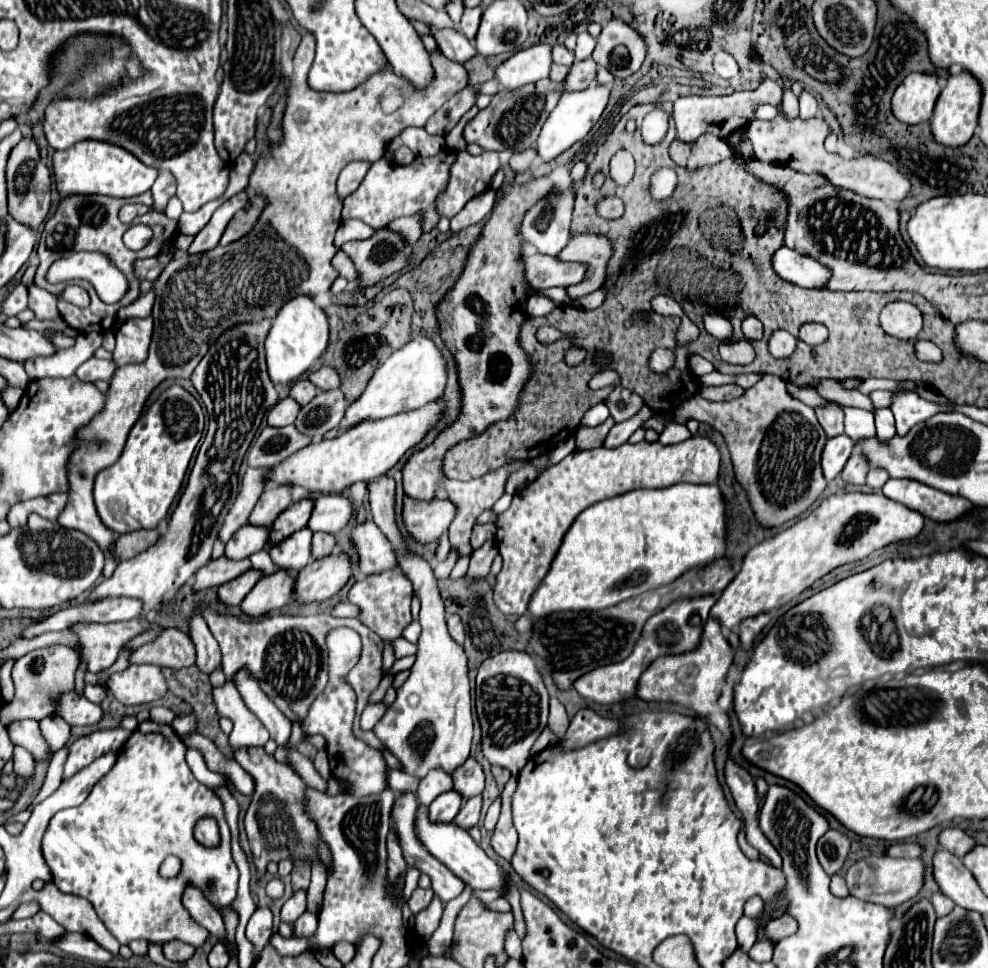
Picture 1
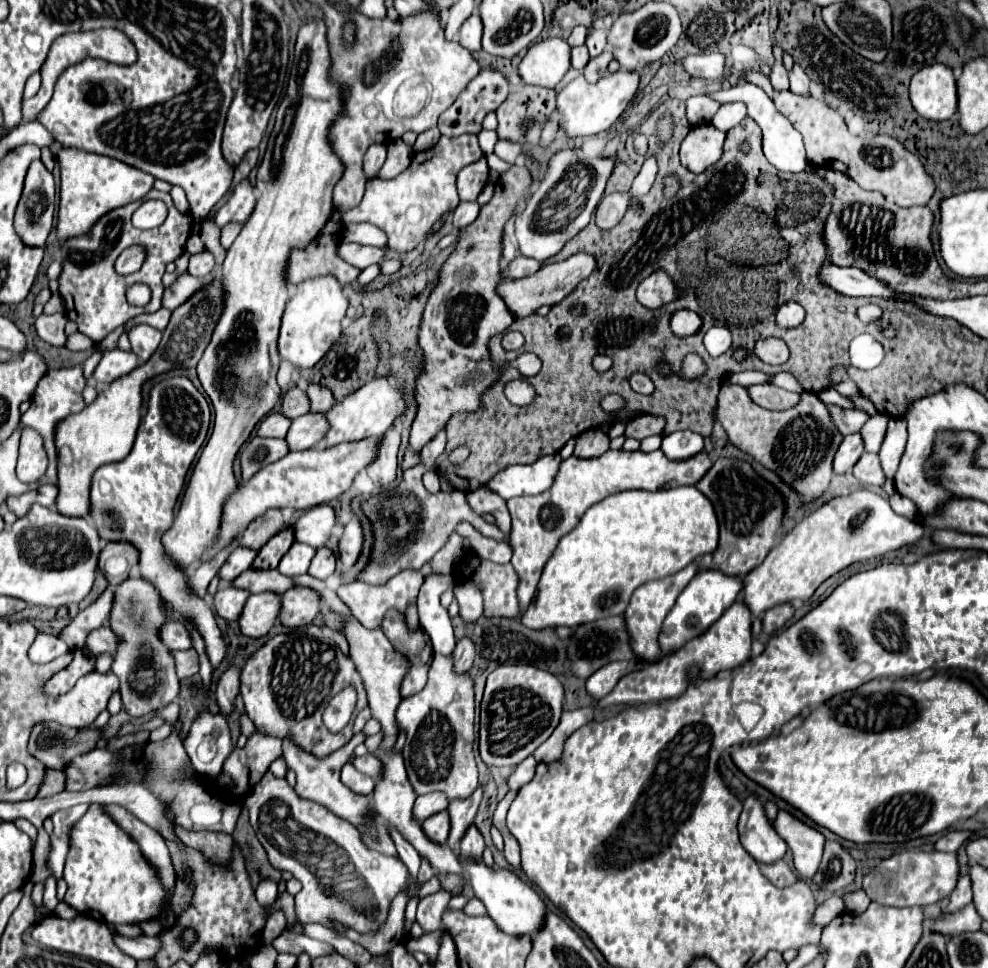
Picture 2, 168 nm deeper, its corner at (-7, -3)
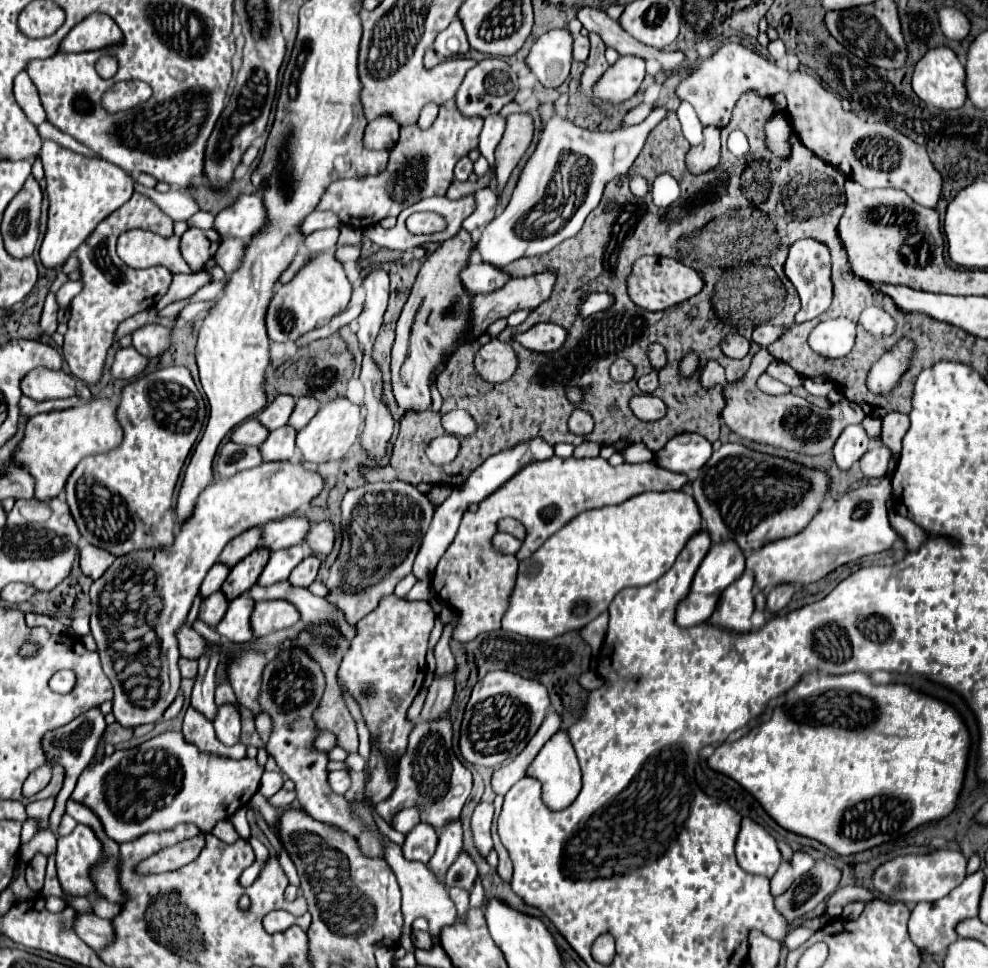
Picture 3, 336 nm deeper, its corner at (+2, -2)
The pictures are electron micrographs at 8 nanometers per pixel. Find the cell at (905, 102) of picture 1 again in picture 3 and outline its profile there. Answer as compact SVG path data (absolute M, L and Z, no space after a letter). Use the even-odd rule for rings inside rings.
M949 48L929 50L915 66L913 92L941 110L961 108L967 100L963 92L965 68Z

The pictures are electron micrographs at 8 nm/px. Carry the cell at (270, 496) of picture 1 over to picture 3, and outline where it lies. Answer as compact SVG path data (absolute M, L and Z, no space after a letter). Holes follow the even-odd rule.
M255 526L251 530L245 530L243 534L239 534L239 538L231 540L225 546L223 554L219 556L219 562L225 562L229 566L235 566L241 558L249 556L261 544L261 534L263 534L263 530L259 526Z

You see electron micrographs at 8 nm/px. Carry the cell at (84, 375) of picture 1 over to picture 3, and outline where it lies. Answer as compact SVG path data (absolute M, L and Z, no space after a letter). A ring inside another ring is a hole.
M133 346L119 348L115 358L113 358L113 364L111 364L111 376L129 380L129 378L137 376L139 372L143 372L147 362L149 360L145 356L141 356Z

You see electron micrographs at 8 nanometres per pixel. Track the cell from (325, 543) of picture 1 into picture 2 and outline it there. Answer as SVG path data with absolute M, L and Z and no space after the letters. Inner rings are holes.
M320 547L312 559L312 565L308 569L308 575L316 577L316 579L328 579L332 573L334 573L334 565L336 565L336 559L334 559L334 553L326 547Z

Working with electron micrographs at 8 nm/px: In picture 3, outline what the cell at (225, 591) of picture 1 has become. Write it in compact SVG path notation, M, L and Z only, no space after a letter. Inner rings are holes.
M219 590L207 598L203 598L201 602L201 610L199 610L199 618L203 618L203 622L207 622L211 628L215 628L221 618L225 616L227 612L227 606L229 606L229 600L227 596Z

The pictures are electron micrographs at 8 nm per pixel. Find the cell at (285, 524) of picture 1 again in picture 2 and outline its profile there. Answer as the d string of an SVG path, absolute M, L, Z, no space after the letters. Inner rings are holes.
M284 529L280 531L278 535L274 535L256 555L254 563L252 563L252 569L276 569L280 559L284 557L284 553L290 549L290 545L294 543L294 535L292 535L292 529Z

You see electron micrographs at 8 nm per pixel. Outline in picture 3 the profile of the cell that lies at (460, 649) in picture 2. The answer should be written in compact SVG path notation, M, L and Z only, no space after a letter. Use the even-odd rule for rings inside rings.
M435 674L433 684L429 686L421 718L437 718L439 714L445 714L451 706L453 690L455 690L455 674Z

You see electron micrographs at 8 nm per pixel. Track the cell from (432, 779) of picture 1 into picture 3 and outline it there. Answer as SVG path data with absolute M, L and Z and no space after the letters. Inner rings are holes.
M415 806L403 808L401 812L397 812L393 816L393 828L397 832L403 832L403 834L407 834L409 830L413 830L413 826L417 826L419 822L421 822L421 818L419 818L419 810Z

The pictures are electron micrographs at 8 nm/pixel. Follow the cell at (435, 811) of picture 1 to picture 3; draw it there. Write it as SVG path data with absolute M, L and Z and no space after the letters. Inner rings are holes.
M421 822L415 826L415 830L411 830L405 836L403 852L411 860L427 864L431 860L431 856L435 854L435 848L437 848L437 830L431 824Z

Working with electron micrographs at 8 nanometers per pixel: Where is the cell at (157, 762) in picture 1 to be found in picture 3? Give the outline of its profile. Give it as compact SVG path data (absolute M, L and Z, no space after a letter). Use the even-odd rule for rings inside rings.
M77 824L69 836L59 838L57 876L63 892L73 898L87 898L89 894L97 894L101 898L101 892L91 878L91 872L101 862L101 858L101 840L85 824Z

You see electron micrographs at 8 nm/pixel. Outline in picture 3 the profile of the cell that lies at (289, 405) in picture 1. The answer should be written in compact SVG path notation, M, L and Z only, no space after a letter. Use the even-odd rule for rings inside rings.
M247 418L233 430L231 440L247 446L261 446L267 440L267 436L269 436L267 428L257 418Z

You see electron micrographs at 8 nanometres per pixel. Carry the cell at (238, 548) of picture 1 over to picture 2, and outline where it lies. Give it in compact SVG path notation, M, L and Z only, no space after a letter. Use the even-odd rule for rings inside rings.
M236 547L230 553L230 557L226 559L226 563L220 567L220 571L218 571L220 579L226 583L232 583L244 569L250 569L254 557L256 557L256 551L246 549L246 547Z

